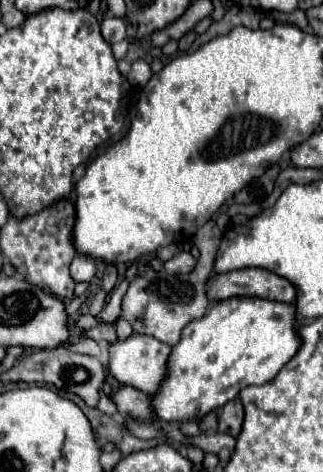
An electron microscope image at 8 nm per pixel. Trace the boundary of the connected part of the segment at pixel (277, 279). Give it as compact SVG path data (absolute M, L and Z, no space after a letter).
M243 268L227 274L215 274L207 284L207 296L213 302L229 296L261 296L293 304L297 298L297 288L275 272L263 268Z

